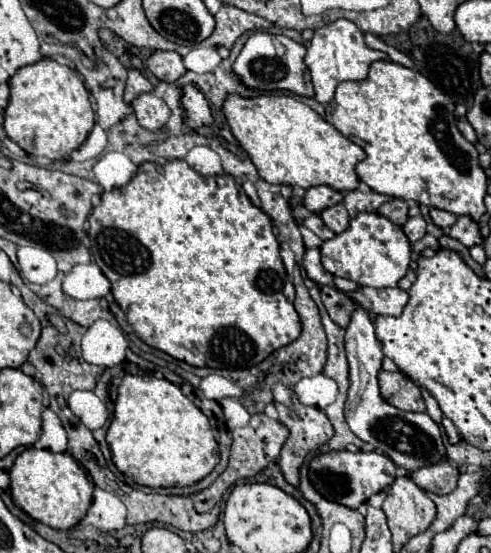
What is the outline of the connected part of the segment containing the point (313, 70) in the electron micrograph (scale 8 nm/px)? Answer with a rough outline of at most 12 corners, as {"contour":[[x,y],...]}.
{"contour":[[349,20],[317,28],[305,54],[315,100],[339,82],[365,80],[371,50]]}

